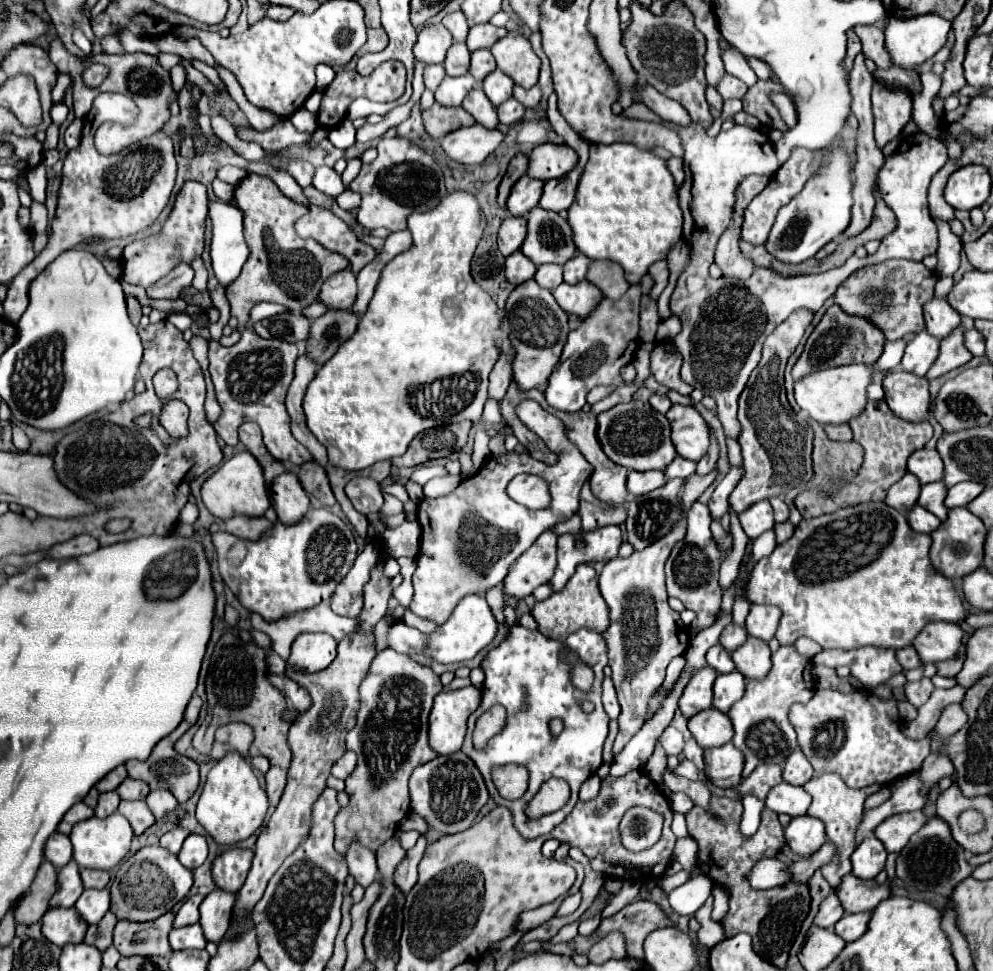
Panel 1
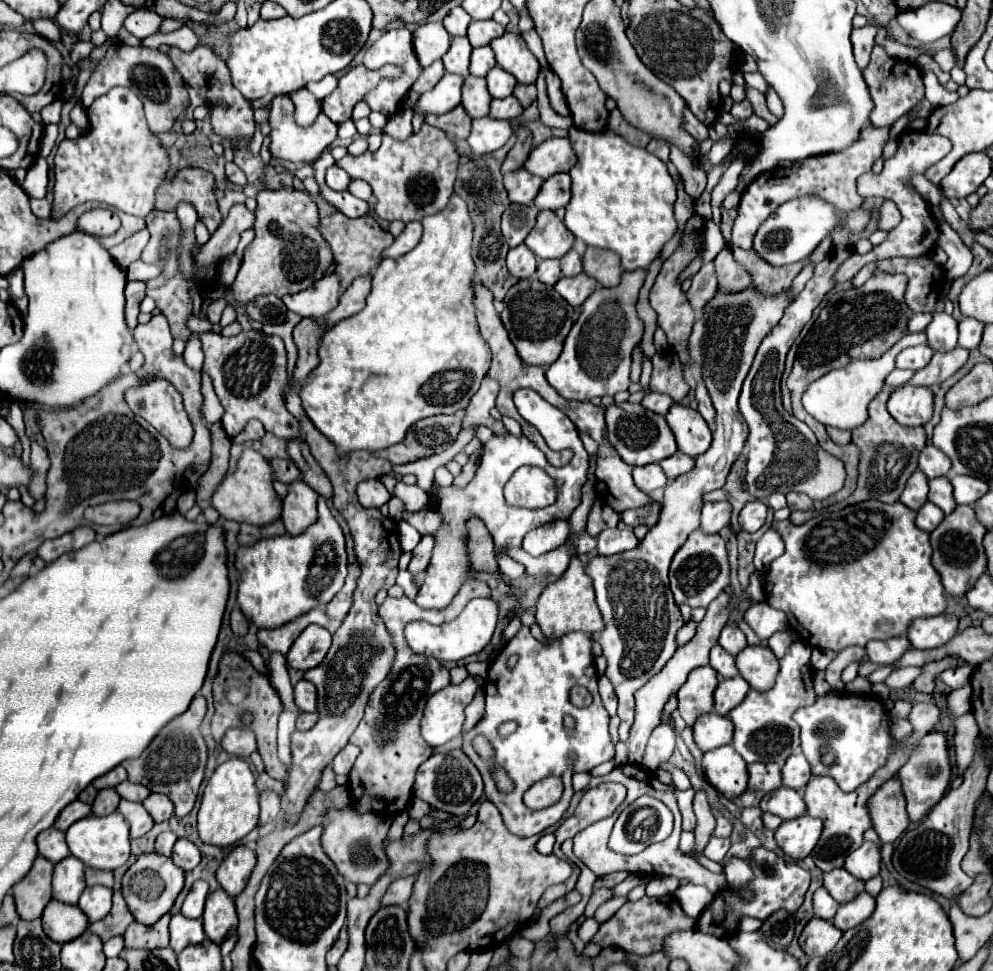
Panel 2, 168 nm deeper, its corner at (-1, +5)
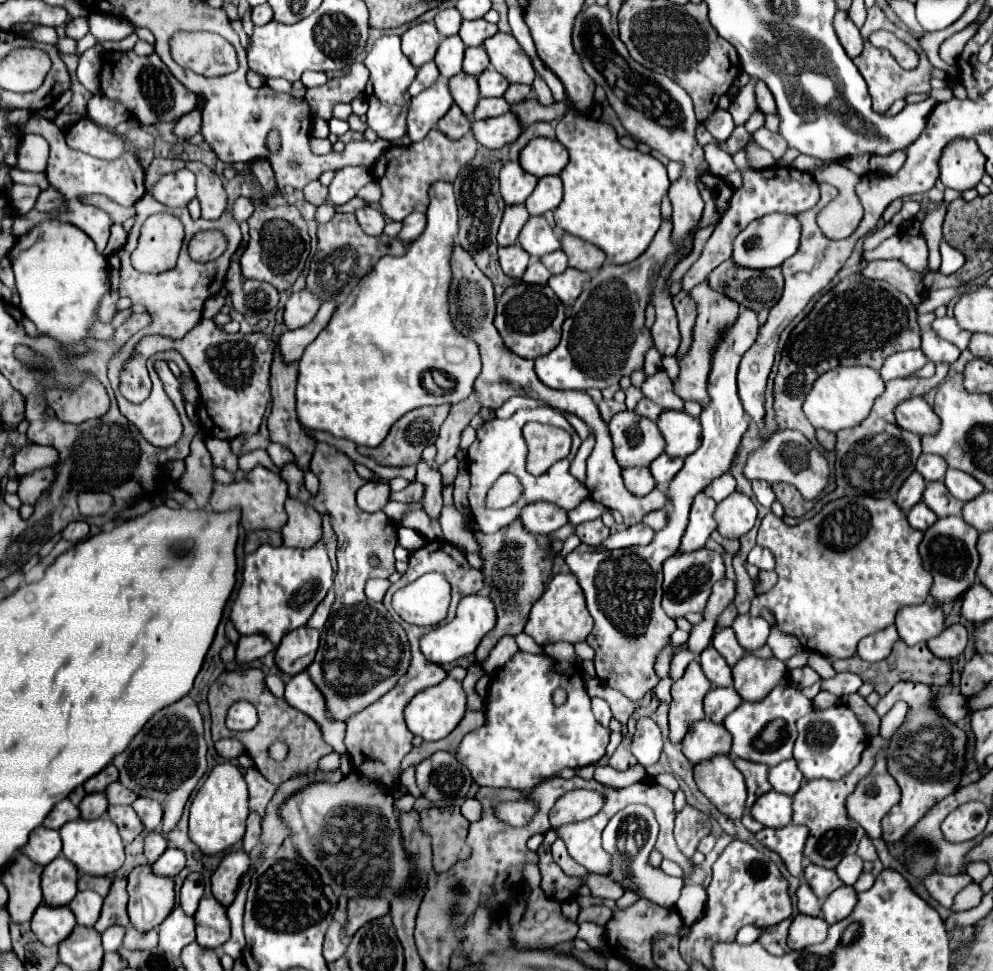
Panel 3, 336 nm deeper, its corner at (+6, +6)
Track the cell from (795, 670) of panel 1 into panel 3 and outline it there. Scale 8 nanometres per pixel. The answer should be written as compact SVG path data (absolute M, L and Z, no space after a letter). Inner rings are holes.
M788 678L774 686L774 690L760 702L742 702L724 720L728 732L732 732L732 756L750 762L762 762L766 766L776 766L782 760L792 758L792 748L796 740L796 720L812 710L812 700L808 700L800 690L796 690Z

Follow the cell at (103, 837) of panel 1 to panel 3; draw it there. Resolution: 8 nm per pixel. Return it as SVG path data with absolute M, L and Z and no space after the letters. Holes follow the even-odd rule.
M100 816L96 820L78 818L72 822L66 822L60 828L60 836L64 842L62 854L70 862L74 862L80 872L94 874L94 876L106 876L106 874L114 874L124 864L124 842L118 834L118 826L108 816Z

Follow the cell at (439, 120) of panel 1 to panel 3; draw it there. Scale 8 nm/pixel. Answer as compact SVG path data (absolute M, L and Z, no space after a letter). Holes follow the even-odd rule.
M452 104L452 108L438 120L436 128L438 128L440 132L444 132L448 138L460 140L464 134L470 132L470 122L468 122L468 118L462 114L462 110L460 110L456 104Z

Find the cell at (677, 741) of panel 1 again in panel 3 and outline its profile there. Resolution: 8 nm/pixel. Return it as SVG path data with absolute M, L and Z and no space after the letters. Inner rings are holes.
M640 718L632 736L632 754L642 766L652 766L662 754L662 732L652 718Z

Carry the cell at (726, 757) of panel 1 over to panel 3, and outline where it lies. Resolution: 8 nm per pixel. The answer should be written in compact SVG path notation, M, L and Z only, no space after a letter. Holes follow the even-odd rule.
M718 754L694 766L694 780L704 796L730 818L742 818L746 784L730 756Z

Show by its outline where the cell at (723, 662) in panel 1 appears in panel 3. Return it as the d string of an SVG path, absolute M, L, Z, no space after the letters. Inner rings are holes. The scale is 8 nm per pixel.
M708 646L702 654L702 670L714 686L732 686L732 670L716 648Z

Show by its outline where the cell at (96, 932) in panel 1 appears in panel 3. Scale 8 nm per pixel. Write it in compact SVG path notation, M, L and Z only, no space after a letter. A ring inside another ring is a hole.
M114 878L112 888L108 892L108 896L104 898L104 906L102 906L102 914L98 918L98 922L94 924L96 932L104 932L106 928L118 924L118 926L128 926L130 918L126 914L126 902L128 902L128 894L126 894L126 880Z

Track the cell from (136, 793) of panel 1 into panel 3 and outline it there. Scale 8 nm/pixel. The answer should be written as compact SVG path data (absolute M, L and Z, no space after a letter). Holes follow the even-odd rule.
M112 782L112 786L108 786L108 790L106 790L106 796L108 796L108 802L114 804L114 806L116 804L128 806L128 804L132 804L138 798L134 792L124 788L120 782Z

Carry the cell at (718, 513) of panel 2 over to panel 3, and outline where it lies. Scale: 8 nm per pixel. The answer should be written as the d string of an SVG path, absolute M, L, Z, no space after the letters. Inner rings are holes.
M698 494L694 498L692 510L690 510L690 524L682 536L680 552L692 552L706 544L710 534L716 530L716 520L714 520L716 506L717 503L706 494Z

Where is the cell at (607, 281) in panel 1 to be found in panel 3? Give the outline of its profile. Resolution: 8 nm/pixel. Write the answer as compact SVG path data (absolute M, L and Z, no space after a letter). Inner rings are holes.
M572 234L562 236L562 250L568 256L568 266L582 272L598 272L606 260L606 254L600 248Z

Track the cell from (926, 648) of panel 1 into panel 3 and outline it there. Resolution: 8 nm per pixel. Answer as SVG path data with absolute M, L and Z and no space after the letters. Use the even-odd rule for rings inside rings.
M924 602L920 606L902 608L896 614L896 628L900 638L908 646L912 646L936 638L936 634L940 634L946 626L944 626L944 614L940 606Z

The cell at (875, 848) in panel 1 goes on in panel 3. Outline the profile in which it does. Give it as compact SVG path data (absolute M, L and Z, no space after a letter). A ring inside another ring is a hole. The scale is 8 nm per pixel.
M858 854L844 856L842 862L836 866L836 872L844 884L854 884L864 872L864 860Z

